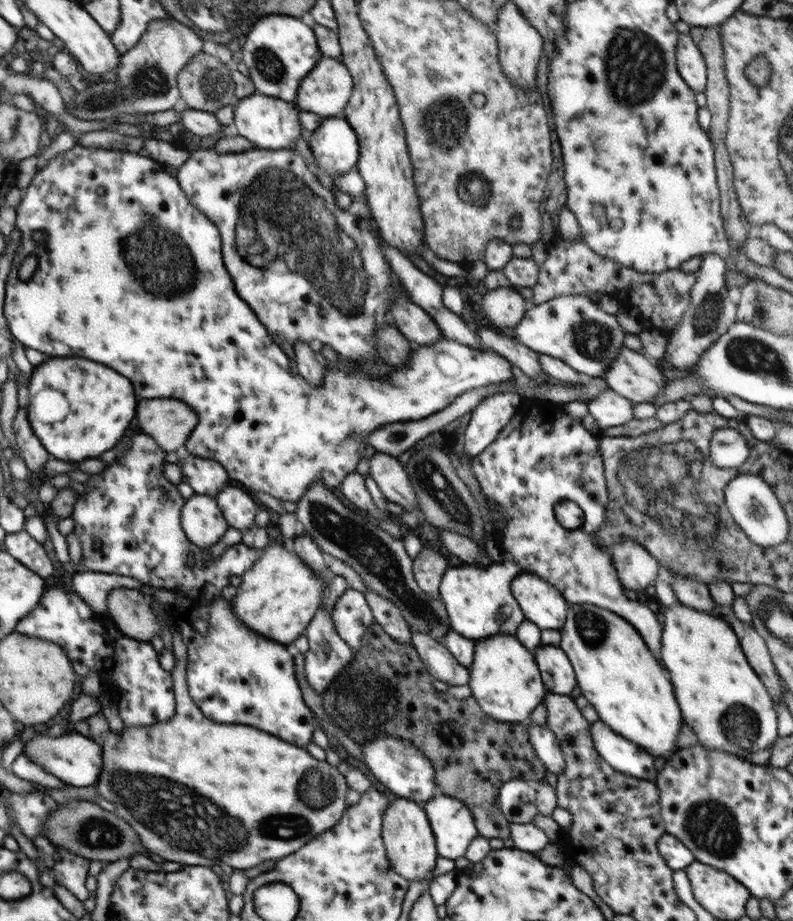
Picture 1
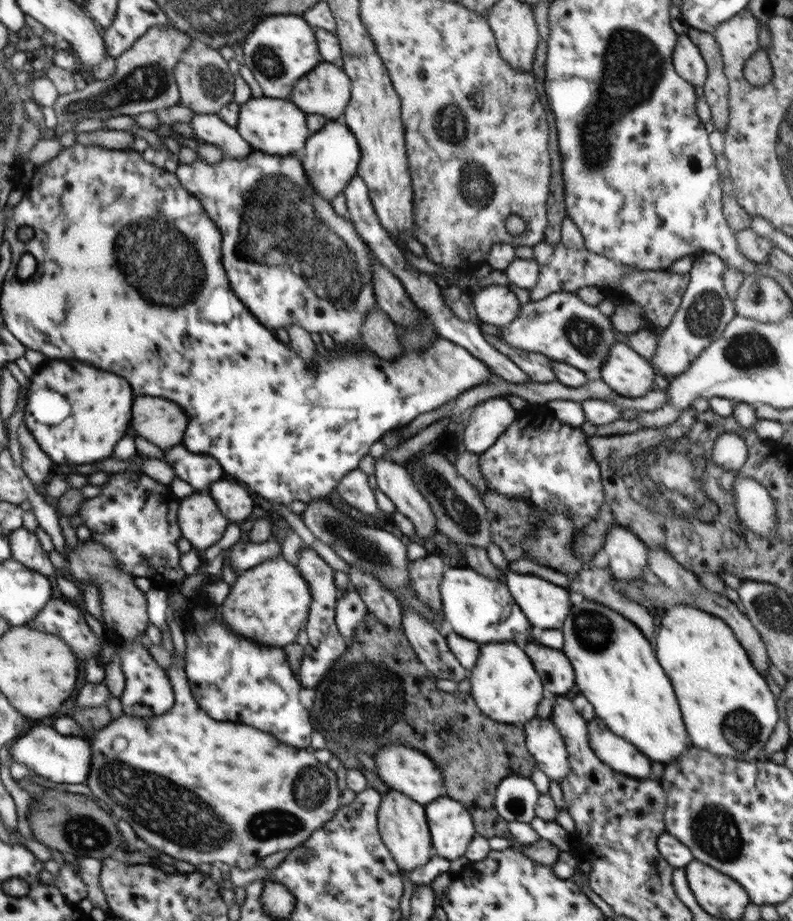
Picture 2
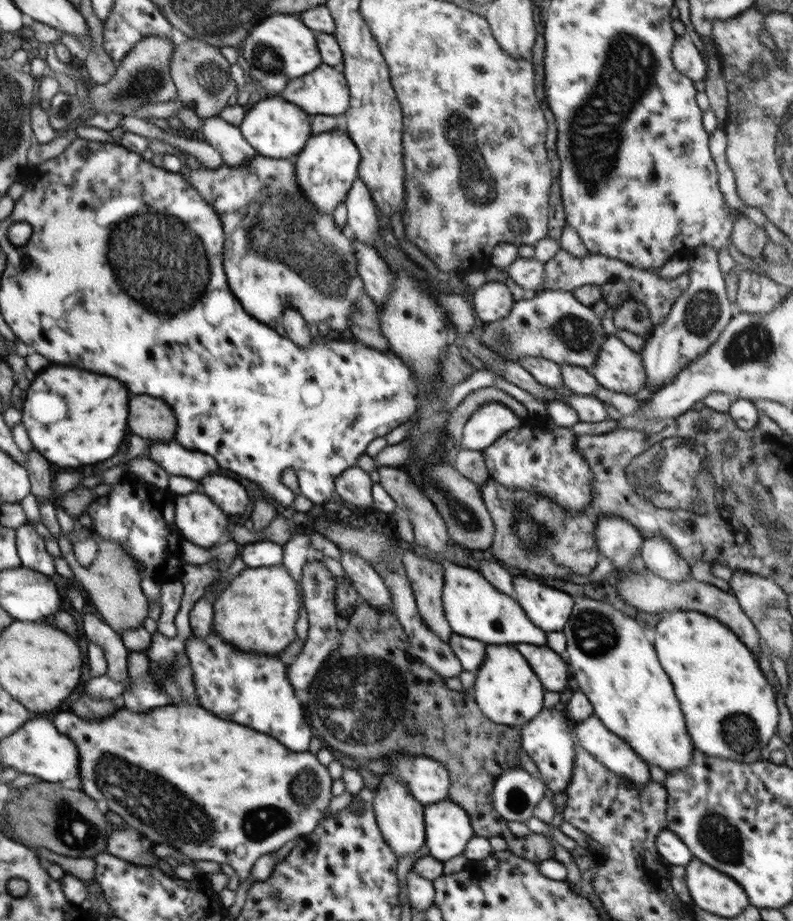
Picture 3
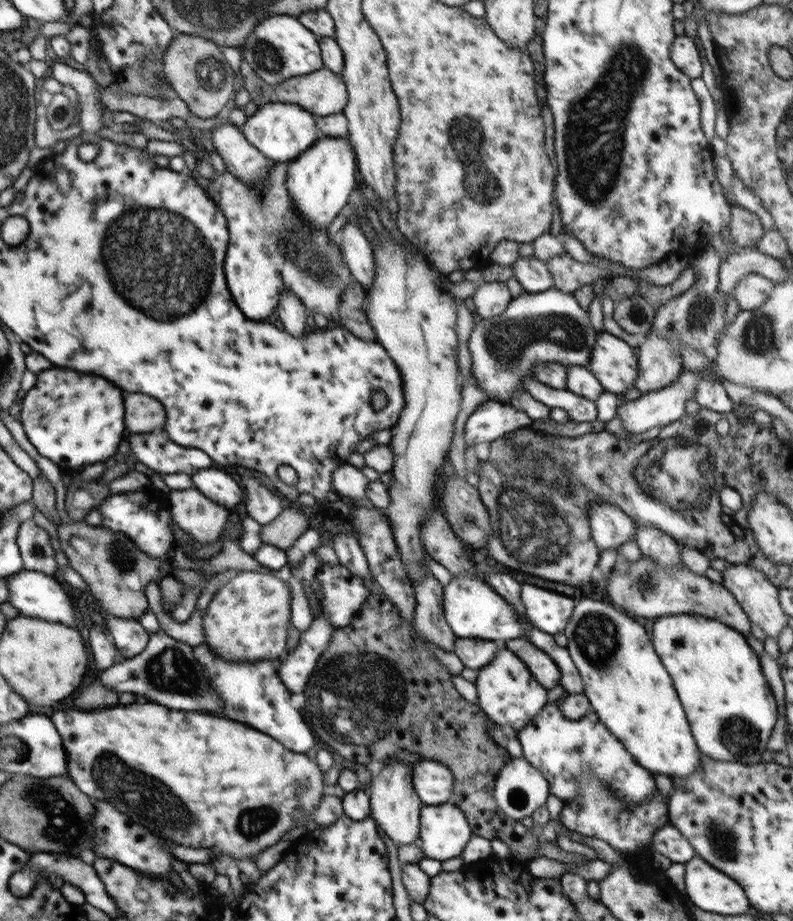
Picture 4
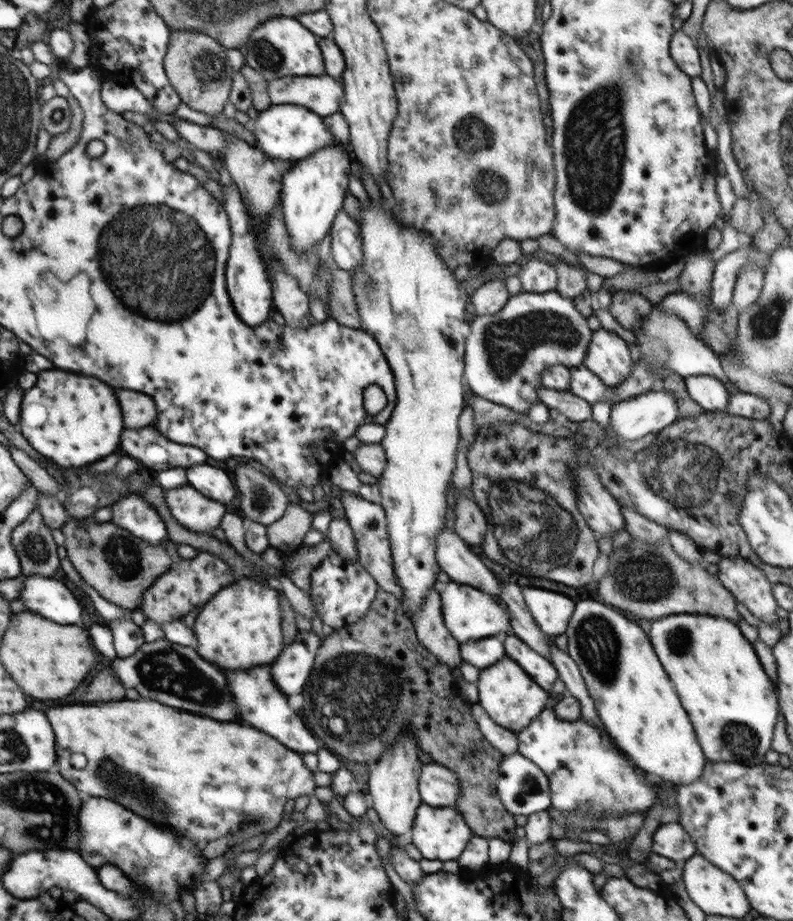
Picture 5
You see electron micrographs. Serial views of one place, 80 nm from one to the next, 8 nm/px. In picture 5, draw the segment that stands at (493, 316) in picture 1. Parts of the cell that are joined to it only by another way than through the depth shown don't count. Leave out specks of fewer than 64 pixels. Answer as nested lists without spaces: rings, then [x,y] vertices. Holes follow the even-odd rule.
[[[494,279],[484,283],[473,293],[471,300],[478,315],[496,314],[509,299],[505,281]]]

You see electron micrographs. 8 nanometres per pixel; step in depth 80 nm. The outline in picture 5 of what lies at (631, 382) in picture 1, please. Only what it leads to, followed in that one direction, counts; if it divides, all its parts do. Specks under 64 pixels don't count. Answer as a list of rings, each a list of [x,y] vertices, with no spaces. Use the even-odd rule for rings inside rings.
[[[602,328],[593,332],[584,367],[596,374],[604,385],[618,387],[630,375],[632,366],[631,352],[624,339]]]

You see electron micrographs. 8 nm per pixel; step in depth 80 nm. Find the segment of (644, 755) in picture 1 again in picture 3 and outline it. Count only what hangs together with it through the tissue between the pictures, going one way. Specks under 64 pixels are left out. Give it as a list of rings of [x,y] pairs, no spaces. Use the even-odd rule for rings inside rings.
[[[559,703],[552,709],[542,709],[530,722],[521,727],[522,746],[537,764],[543,782],[554,793],[564,793],[568,786],[575,752],[580,747],[585,748],[595,759],[608,767],[608,770],[625,778],[633,787],[641,789],[651,781],[649,764],[645,763],[623,738],[610,732],[596,715],[569,726],[565,722],[564,713],[558,708],[562,708],[562,704]]]

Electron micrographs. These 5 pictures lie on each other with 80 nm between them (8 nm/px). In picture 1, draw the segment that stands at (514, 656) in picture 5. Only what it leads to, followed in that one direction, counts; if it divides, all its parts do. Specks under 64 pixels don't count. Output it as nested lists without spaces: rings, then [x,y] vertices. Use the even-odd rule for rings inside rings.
[[[541,645],[533,651],[548,692],[571,696],[577,693],[577,678],[566,653],[557,646]]]

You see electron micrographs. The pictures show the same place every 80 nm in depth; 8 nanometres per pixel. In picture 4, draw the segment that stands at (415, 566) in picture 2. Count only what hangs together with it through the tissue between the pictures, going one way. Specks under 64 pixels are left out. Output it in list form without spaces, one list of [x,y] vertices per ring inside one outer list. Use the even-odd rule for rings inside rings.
[[[431,572],[426,573],[413,586],[415,591],[414,628],[416,634],[443,651],[454,653],[457,636],[445,620],[443,586]]]

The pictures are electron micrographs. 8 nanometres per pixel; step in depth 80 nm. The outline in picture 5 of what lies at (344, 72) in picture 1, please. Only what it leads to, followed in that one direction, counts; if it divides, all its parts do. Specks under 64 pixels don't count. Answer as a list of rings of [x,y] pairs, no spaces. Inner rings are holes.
[[[329,74],[305,77],[282,77],[269,81],[271,104],[295,104],[325,117],[338,112],[344,87]]]

